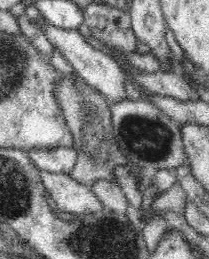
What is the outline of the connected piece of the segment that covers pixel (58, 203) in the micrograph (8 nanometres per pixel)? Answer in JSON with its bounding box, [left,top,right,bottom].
[40,171,105,214]

